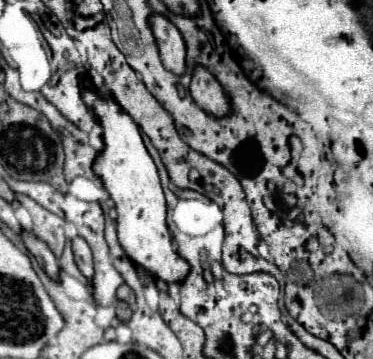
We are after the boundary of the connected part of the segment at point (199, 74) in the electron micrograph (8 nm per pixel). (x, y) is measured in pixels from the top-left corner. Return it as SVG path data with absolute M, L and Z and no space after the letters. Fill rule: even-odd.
M196 67L192 75L190 93L192 93L192 99L200 105L200 109L204 109L208 115L216 119L222 119L232 113L230 99L226 97L222 85L204 67Z

